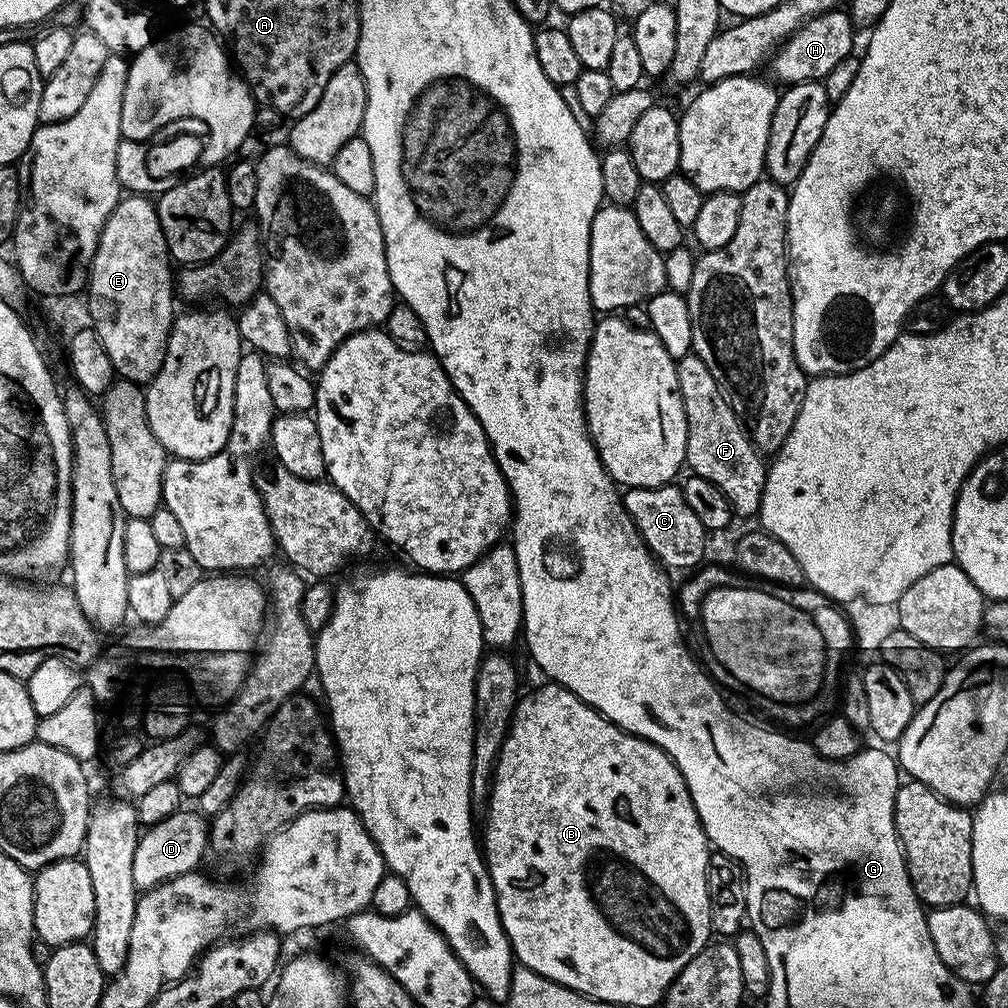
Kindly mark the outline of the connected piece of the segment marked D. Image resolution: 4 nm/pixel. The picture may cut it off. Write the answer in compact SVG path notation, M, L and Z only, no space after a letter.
M181 810L162 818L157 824L149 824L140 832L140 841L134 850L134 882L137 889L147 890L164 884L167 880L178 878L187 872L197 871L201 867L200 859L210 848L210 824L205 817L195 810Z

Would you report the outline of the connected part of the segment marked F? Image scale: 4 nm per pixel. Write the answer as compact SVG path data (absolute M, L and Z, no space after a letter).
M694 354L683 356L676 361L676 373L688 427L684 459L687 467L692 467L691 475L706 478L706 482L714 482L714 486L718 486L718 490L726 494L726 502L730 502L737 517L755 517L760 511L764 483L768 480L765 457L753 444L745 421L743 424L736 417L739 416L737 409L726 399L724 389L714 378L714 374L710 374L702 358Z

